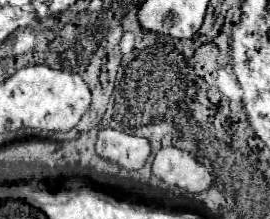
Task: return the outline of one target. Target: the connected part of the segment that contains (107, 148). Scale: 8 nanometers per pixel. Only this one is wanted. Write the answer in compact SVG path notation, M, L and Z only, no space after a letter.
M101 129L97 137L97 153L125 169L141 169L151 153L151 143L145 137L129 135L119 129Z

